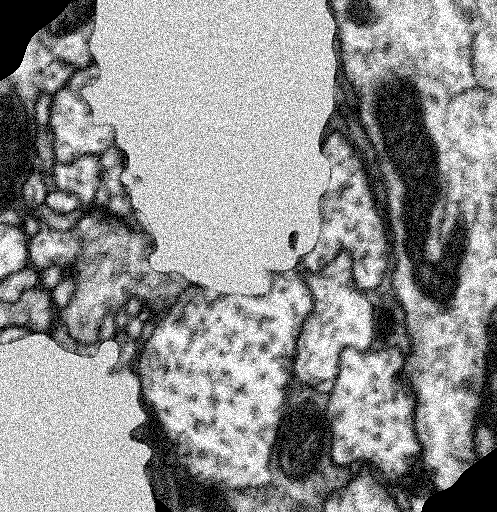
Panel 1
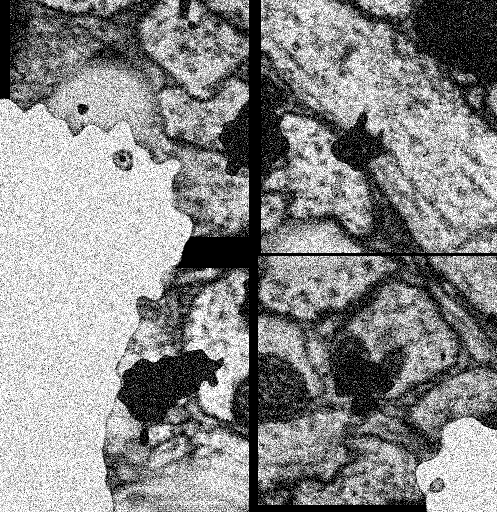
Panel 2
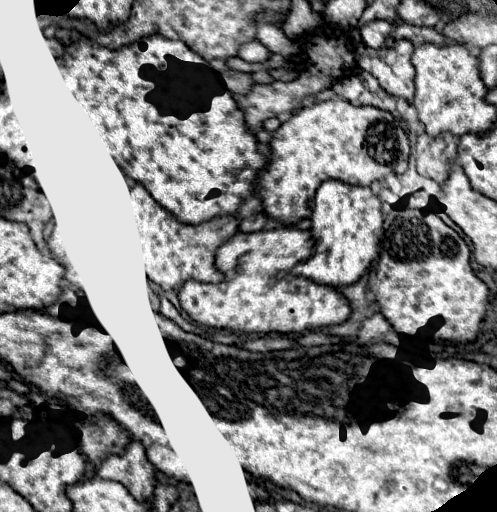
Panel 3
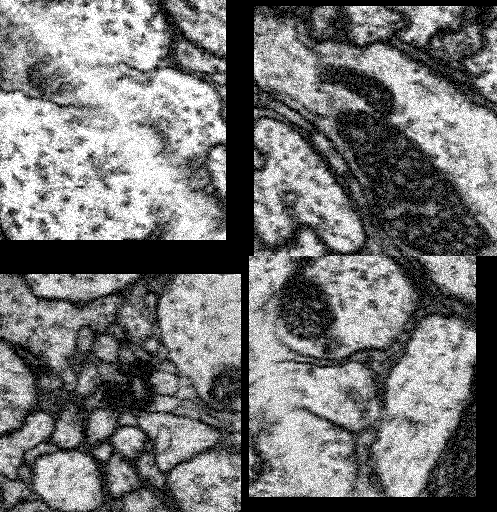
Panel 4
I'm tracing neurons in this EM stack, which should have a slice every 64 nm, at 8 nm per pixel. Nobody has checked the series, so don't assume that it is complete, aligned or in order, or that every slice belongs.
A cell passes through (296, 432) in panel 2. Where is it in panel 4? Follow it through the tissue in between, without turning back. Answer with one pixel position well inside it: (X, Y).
(207, 488)

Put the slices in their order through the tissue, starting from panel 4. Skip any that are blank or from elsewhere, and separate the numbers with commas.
4, 3, 1, 2

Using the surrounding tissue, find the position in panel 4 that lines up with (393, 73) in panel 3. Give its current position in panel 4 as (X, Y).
(178, 438)

